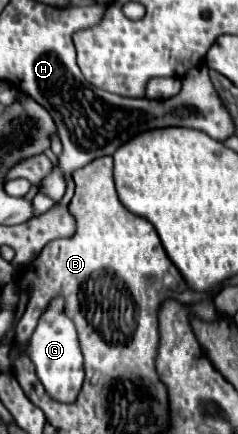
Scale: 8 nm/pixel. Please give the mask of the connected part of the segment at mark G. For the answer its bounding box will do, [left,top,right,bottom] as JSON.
[28,297,84,403]

